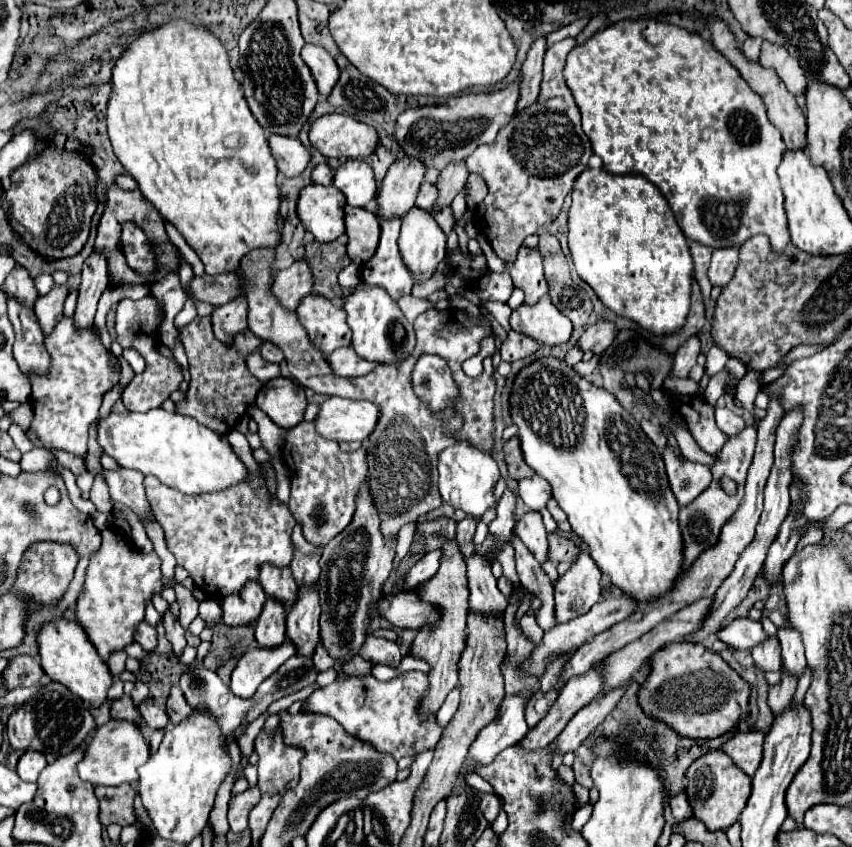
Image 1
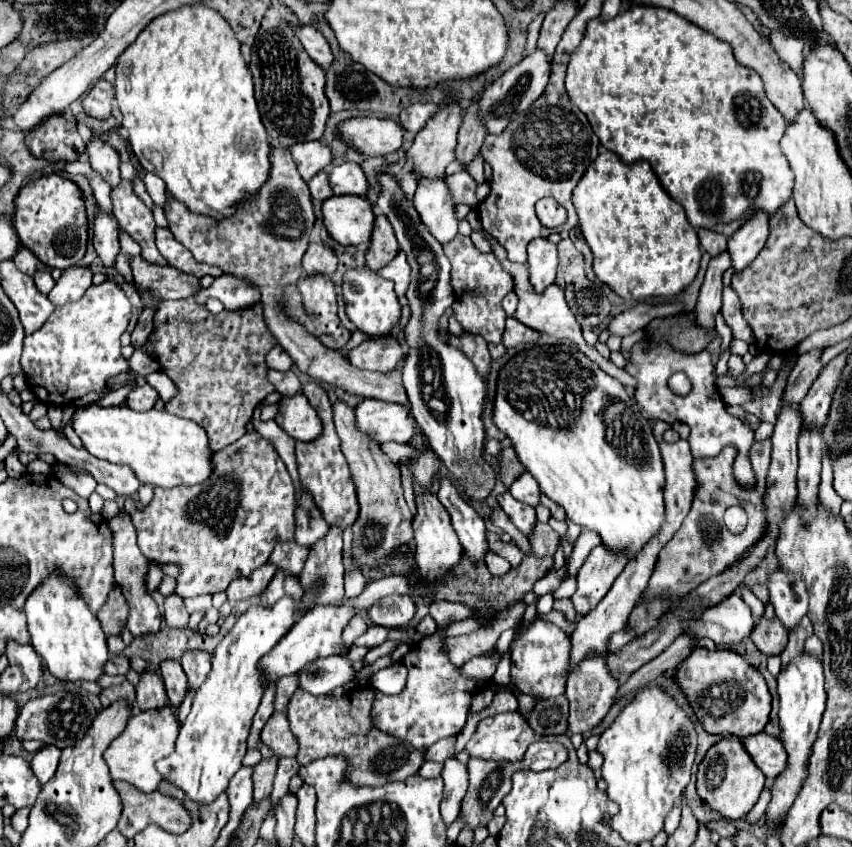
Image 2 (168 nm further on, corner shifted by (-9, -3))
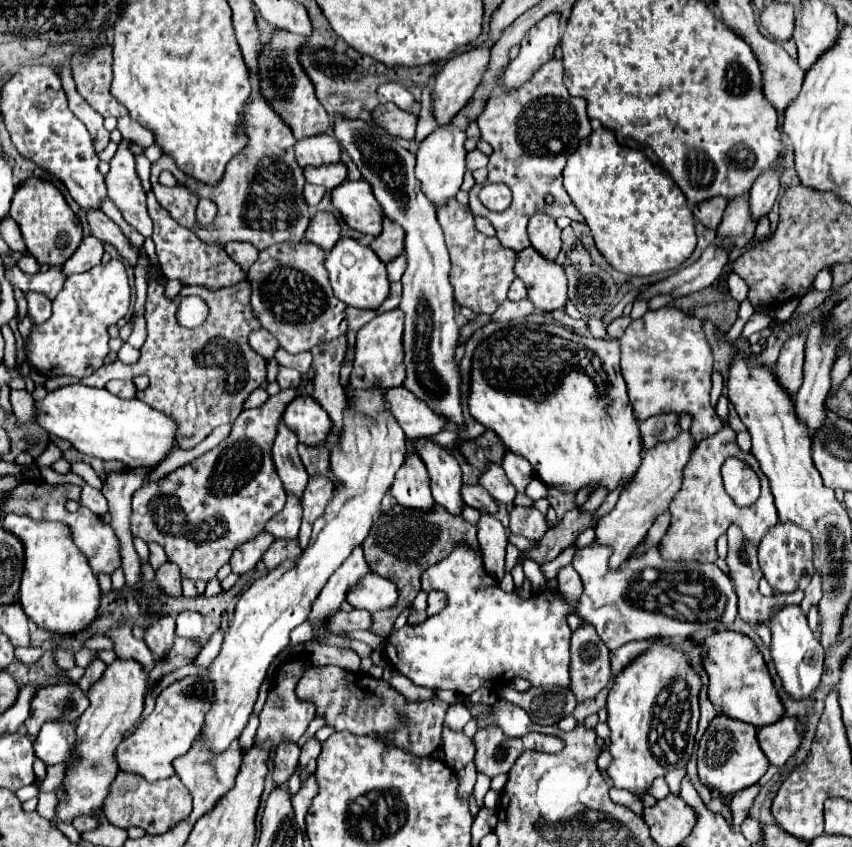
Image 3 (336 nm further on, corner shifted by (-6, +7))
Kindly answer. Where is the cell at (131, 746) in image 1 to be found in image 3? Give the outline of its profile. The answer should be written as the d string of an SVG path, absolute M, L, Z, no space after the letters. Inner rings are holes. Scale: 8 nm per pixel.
M195 675L195 677L183 677L179 681L173 681L169 687L165 687L155 701L155 709L153 713L139 725L139 729L125 739L119 747L117 747L117 765L121 771L127 773L137 773L143 775L149 783L159 781L159 779L167 779L173 775L173 759L185 755L189 751L189 747L193 745L193 741L197 739L197 735L201 733L201 721L205 719L205 713L209 711L209 701L213 699L213 681L209 681L209 677L205 675Z

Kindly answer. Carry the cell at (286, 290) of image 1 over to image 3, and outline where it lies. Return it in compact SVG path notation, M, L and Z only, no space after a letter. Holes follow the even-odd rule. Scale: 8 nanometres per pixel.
M315 211L309 221L305 239L319 245L325 251L333 249L333 245L341 239L341 227L335 215L329 211Z

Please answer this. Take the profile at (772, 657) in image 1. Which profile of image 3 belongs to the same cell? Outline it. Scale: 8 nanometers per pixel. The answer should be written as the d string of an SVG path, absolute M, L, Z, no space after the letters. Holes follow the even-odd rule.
M731 525L727 529L727 559L725 559L725 563L729 565L729 577L735 583L735 593L739 597L739 615L751 625L767 623L769 615L773 611L777 611L783 605L801 603L801 597L805 597L803 591L797 591L791 595L775 595L775 597L763 597L759 593L759 579L763 577L763 573L761 573L761 567L757 561L757 545L749 545L749 541L745 541L745 537L737 525Z

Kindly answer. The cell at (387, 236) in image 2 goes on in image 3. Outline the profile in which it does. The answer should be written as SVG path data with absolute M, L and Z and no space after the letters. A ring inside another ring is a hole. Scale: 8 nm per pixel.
M385 217L383 219L383 233L369 247L377 253L377 257L383 263L389 263L403 253L403 247L405 247L403 241L405 241L405 231L401 229L401 225L393 223Z

